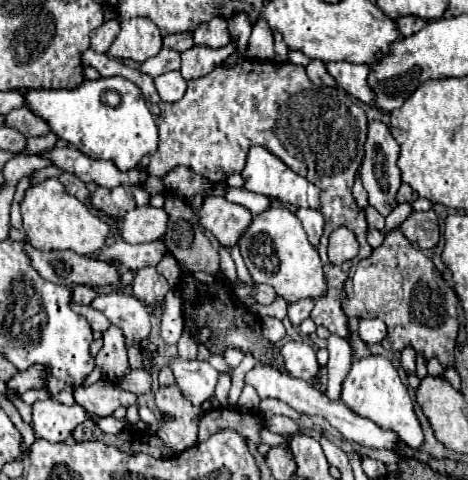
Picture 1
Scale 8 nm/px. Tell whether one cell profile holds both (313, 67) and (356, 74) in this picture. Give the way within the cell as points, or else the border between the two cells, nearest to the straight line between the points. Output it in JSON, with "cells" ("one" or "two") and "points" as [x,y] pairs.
{"cells":"two","points":[[326,64],[328,74],[331,74],[332,78],[335,78],[336,84]]}

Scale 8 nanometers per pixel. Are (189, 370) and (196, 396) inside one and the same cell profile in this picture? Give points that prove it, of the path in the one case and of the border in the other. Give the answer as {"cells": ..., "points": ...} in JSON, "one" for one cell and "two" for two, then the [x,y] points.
{"cells":"one","points":[[195,383]]}

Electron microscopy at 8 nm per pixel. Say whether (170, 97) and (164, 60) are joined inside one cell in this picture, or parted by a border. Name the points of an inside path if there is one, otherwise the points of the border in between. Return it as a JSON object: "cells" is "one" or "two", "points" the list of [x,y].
{"cells":"two","points":[[154,78],[159,77],[159,75],[163,75],[163,73],[168,73],[169,71],[180,70]]}

